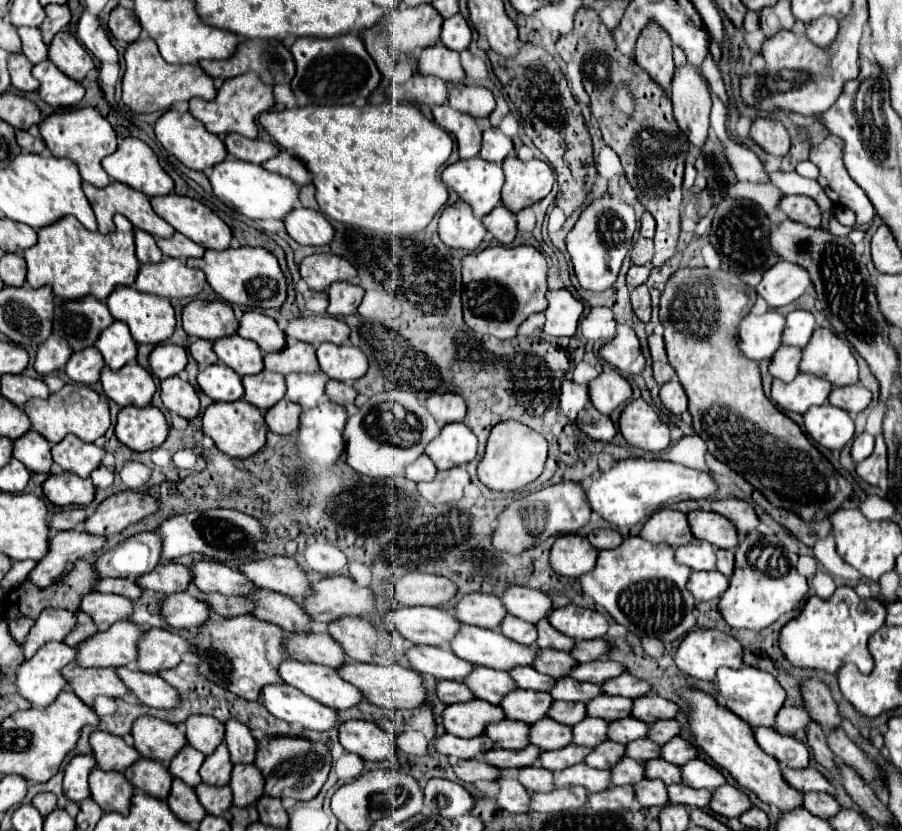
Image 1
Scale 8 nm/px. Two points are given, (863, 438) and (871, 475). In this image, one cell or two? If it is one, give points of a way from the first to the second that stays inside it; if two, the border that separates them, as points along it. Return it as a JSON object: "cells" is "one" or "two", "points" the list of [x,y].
{"cells":"two","points":[[857,463],[864,461],[864,459],[870,457],[870,455],[872,455],[872,453],[874,452],[875,435]]}

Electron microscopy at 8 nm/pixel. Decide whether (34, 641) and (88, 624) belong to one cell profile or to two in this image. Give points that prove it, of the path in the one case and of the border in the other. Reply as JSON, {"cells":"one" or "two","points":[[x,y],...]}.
{"cells":"two","points":[[64,642],[64,639],[76,628],[77,611]]}

